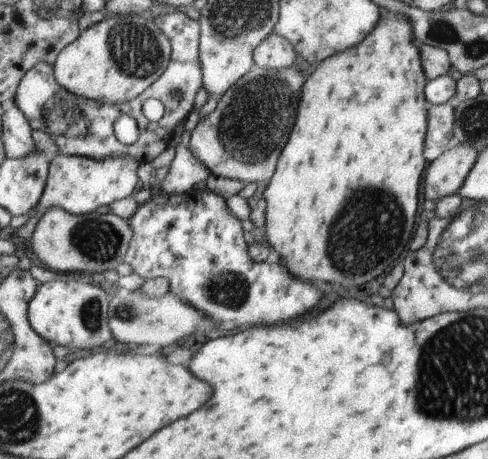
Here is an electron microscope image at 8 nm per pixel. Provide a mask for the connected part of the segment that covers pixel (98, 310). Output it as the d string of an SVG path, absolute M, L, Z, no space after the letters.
M52 280L42 283L30 302L30 323L44 340L71 350L102 349L112 338L108 328L108 296L102 288L80 280Z

